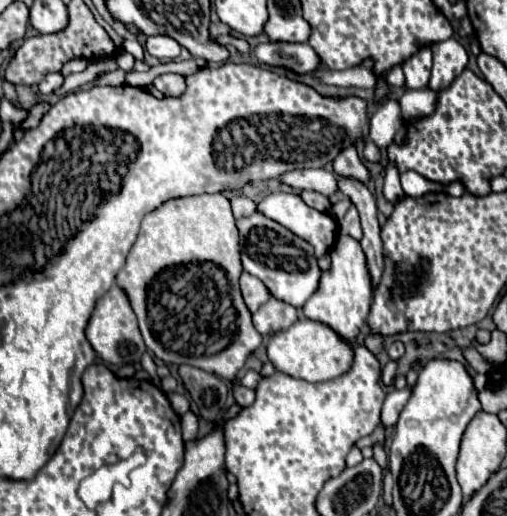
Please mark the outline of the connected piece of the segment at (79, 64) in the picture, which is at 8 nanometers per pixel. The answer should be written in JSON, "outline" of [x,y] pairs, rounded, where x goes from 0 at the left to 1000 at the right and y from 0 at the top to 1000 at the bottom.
{"outline":[[[152,110],[152,114],[140,114],[140,118],[132,118],[116,141],[120,141],[124,149],[132,149],[136,141],[160,141],[160,138],[168,138],[168,130],[172,130],[172,114],[164,114],[164,110]]]}

